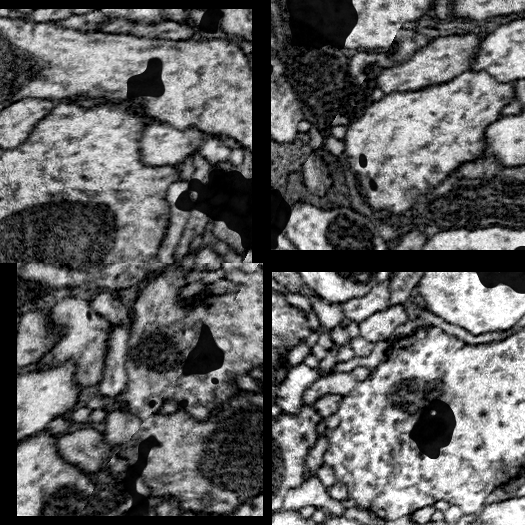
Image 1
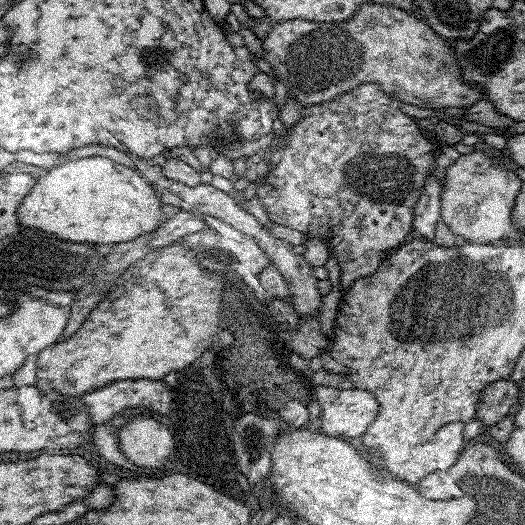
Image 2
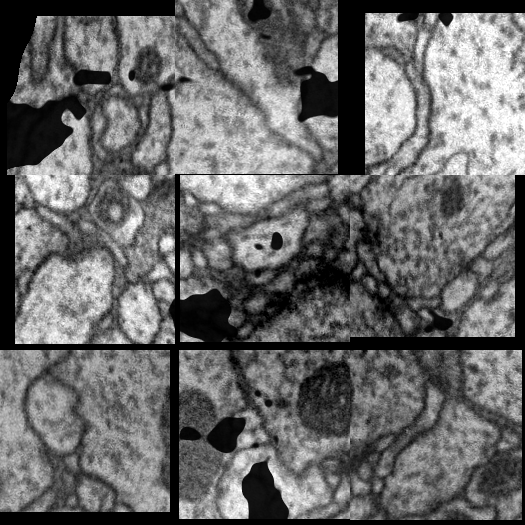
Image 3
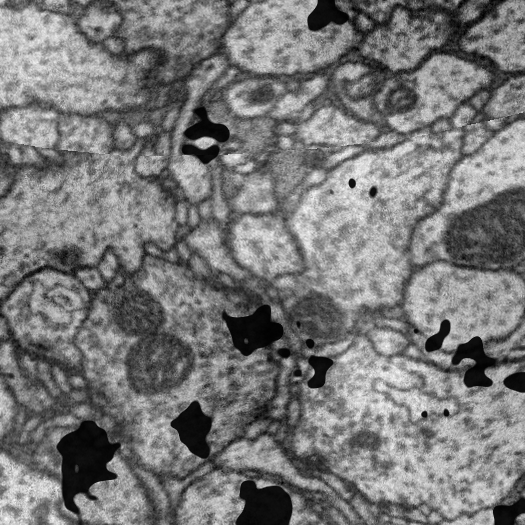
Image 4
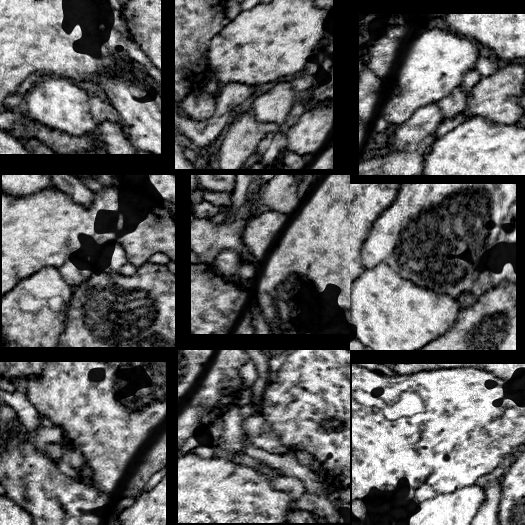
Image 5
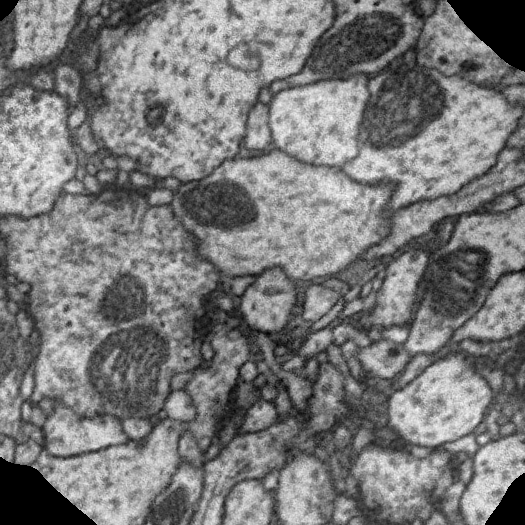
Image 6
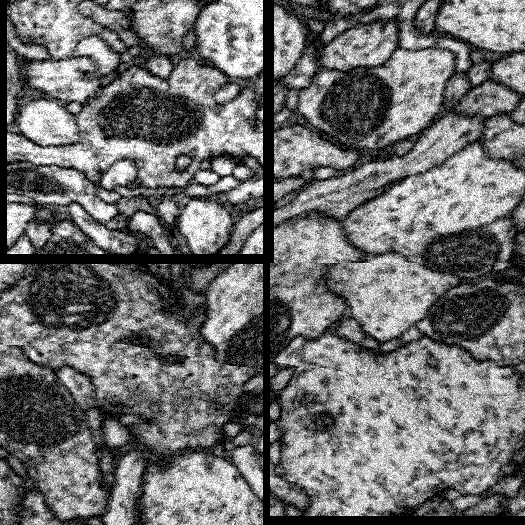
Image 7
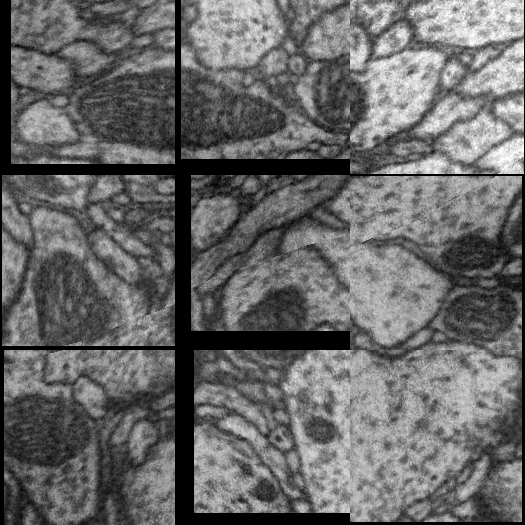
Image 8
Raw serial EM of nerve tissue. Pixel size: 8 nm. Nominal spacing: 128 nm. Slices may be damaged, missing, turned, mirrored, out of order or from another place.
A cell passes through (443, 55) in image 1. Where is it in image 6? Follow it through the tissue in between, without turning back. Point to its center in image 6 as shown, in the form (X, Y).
(395, 298)

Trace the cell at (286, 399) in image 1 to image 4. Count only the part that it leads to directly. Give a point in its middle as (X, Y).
(513, 418)

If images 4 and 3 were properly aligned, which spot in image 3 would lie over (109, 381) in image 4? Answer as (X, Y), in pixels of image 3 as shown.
(338, 457)

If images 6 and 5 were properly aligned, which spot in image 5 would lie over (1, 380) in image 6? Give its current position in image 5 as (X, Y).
(2, 430)

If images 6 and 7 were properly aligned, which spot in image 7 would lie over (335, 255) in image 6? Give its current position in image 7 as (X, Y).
(302, 216)

